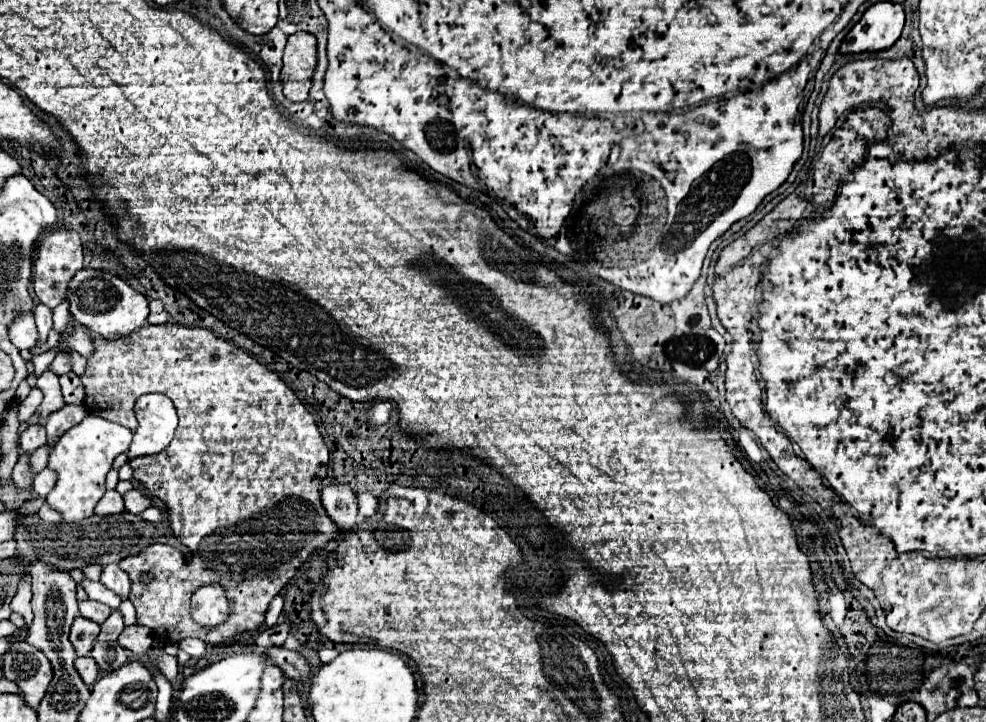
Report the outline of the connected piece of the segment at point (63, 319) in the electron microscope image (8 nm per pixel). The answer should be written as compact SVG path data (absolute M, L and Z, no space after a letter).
M63 301L53 309L53 327L61 333L65 329L65 323L69 323L71 313L69 313L69 303Z

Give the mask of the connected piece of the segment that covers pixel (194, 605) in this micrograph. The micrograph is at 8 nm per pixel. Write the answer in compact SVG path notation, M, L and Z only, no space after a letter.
M205 585L191 599L191 615L203 627L215 627L225 621L229 603L221 585Z

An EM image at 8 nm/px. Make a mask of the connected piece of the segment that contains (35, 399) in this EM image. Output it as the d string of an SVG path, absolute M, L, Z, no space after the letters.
M33 387L28 397L19 404L19 421L27 421L32 415L34 415L42 401L43 394L41 390L37 387Z

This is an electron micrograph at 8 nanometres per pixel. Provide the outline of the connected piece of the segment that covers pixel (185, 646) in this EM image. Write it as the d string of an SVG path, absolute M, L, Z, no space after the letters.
M187 638L177 643L177 647L185 653L189 653L191 657L203 657L207 651L207 643L197 638Z

